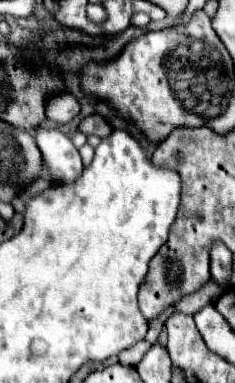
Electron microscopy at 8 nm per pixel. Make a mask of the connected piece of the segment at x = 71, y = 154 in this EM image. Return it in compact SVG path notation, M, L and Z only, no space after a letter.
M44 125L34 127L36 145L44 157L52 185L74 183L82 175L82 159L68 135Z

